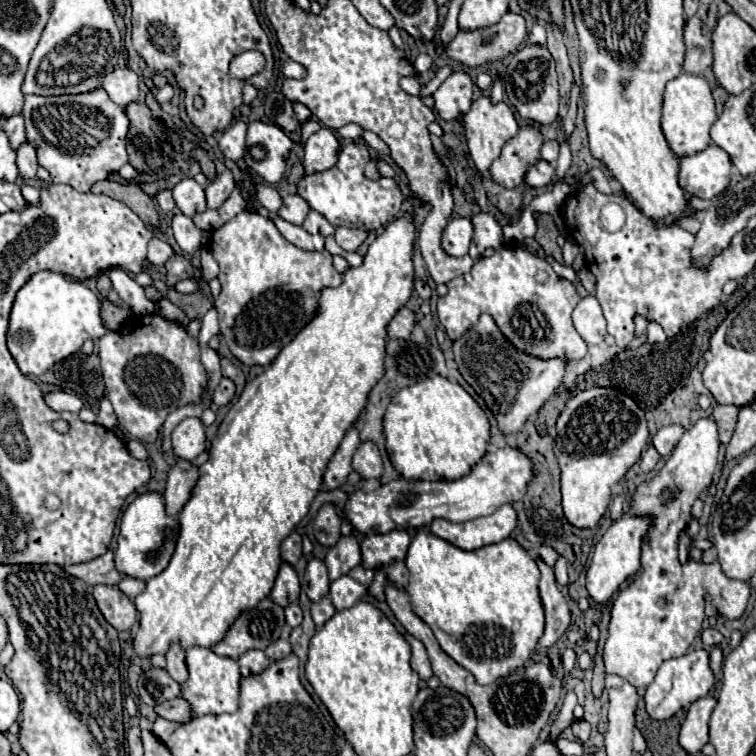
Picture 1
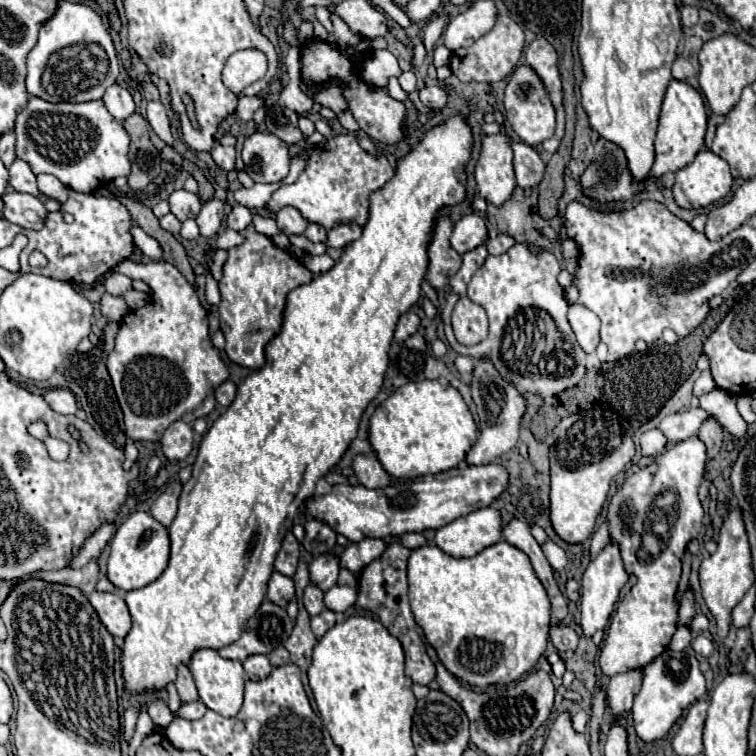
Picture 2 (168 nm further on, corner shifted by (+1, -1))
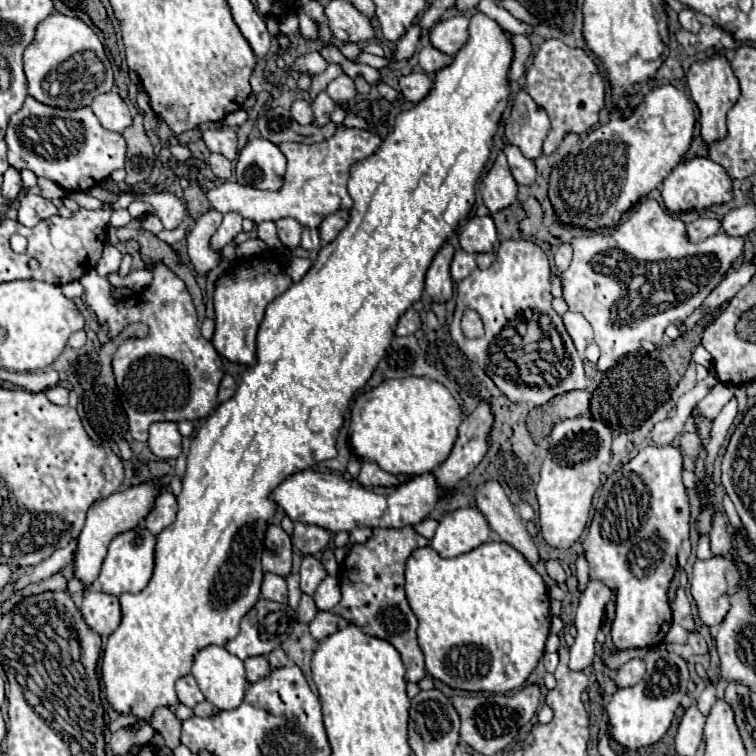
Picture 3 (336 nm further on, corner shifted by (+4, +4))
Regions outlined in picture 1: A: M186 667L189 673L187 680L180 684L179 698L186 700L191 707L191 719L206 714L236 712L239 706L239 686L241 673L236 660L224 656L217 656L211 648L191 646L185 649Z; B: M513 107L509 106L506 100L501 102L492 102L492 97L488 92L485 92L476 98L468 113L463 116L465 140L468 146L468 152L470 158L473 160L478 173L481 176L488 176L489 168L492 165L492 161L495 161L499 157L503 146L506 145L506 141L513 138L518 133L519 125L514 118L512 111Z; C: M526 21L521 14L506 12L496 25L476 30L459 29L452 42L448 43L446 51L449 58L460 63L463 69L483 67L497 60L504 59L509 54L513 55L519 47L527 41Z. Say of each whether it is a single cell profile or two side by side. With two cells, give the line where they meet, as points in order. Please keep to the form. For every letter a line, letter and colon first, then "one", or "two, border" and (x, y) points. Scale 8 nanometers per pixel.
A: one
B: one
C: one

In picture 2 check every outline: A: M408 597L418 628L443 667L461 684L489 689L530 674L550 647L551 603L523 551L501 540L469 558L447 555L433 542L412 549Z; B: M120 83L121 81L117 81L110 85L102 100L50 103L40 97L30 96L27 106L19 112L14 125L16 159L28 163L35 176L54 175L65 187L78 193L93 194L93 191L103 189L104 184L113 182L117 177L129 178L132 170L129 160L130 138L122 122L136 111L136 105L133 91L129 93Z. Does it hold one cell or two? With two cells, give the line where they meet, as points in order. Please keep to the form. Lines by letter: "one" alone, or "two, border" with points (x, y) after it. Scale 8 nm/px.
A: one
B: two, border (102, 99), (106, 110), (121, 122)

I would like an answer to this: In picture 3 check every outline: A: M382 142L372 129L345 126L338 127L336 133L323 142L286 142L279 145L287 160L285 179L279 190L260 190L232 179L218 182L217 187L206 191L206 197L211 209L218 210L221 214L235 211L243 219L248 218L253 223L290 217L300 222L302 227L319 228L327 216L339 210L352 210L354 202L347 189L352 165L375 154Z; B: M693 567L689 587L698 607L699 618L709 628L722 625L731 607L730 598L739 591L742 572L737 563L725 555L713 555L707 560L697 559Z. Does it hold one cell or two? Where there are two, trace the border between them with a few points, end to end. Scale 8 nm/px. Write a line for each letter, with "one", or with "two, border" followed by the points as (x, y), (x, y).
A: one
B: one

